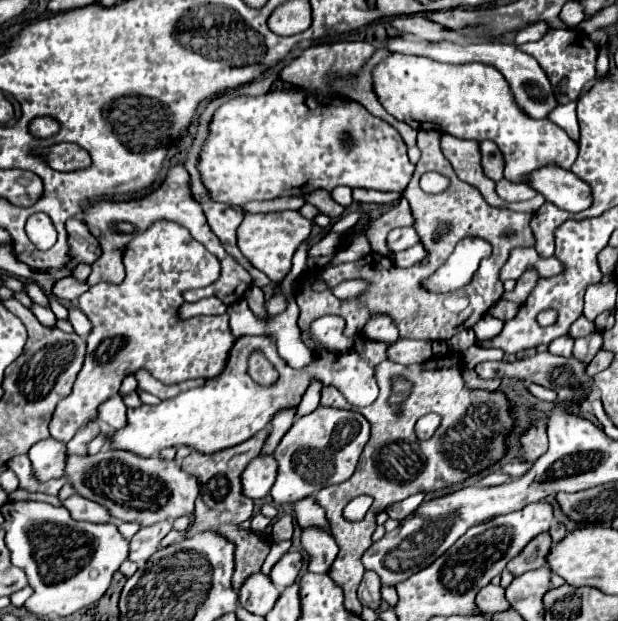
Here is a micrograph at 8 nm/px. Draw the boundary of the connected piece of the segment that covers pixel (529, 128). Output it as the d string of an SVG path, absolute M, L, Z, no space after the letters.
M390 54L372 70L372 88L388 114L416 130L438 130L456 138L492 140L504 156L504 178L530 184L530 174L554 164L570 170L578 146L550 120L532 120L514 104L504 76L486 64L440 64L422 56Z

